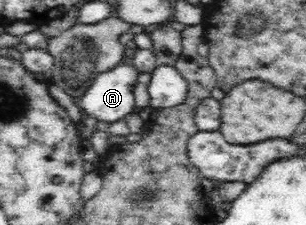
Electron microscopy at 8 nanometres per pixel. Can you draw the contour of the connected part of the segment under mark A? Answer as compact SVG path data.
M121 61L113 71L97 75L78 103L81 113L97 123L115 123L131 115L136 108L134 81L137 72L131 63Z

